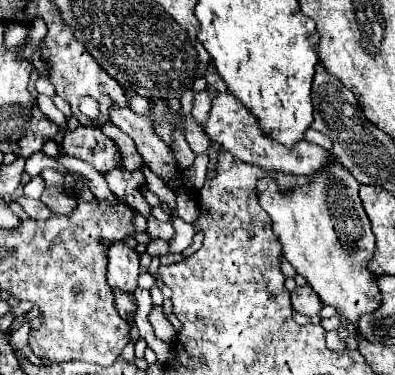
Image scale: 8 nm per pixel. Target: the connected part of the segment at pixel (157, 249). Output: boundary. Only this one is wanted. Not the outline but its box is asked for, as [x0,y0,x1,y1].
[145,239,169,257]

